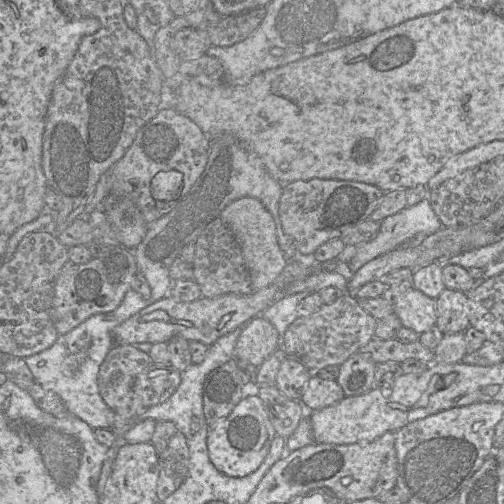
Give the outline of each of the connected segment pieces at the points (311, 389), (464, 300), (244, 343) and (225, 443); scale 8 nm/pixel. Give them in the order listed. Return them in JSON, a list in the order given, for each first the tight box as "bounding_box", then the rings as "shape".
[{"bounding_box":[300,376,345,411],"shape":[[[313,376],[309,379],[300,399],[307,411],[315,411],[337,403],[345,393],[336,380]]]},{"bounding_box":[436,289,470,335],"shape":[[[444,289],[436,299],[436,327],[444,335],[464,332],[470,327],[469,298],[465,292]]]},{"bounding_box":[234,316,279,367],"shape":[[[256,316],[243,327],[235,347],[234,358],[240,364],[259,367],[277,348],[279,334],[275,326]]]},{"bounding_box":[207,393,275,476],"shape":[[[248,393],[228,416],[209,428],[207,436],[209,458],[217,470],[228,476],[246,476],[263,462],[275,436],[275,429],[261,398],[257,393]]]}]

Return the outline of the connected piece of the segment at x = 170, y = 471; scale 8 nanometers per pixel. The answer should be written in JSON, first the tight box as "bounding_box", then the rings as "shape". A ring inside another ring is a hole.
{"bounding_box":[151,421,190,501],"shape":[[[157,421],[151,441],[159,460],[156,492],[159,501],[169,497],[185,480],[190,452],[185,435],[170,421]]]}

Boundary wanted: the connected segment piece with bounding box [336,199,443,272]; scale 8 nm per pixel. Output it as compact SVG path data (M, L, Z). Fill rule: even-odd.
M423 199L417 204L407 206L396 214L383 219L380 222L379 233L373 240L362 243L357 247L346 246L346 250L336 258L336 261L348 263L350 269L356 272L375 258L397 249L412 239L423 238L434 234L442 227L442 223L433 211L429 201Z

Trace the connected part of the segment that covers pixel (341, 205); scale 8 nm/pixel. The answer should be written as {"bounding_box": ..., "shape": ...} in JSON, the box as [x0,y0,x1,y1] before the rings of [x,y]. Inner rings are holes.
{"bounding_box":[279,178,384,256],"shape":[[[312,178],[283,185],[279,217],[283,231],[296,243],[300,254],[312,256],[325,242],[340,238],[358,223],[369,219],[384,192],[363,182]]]}

